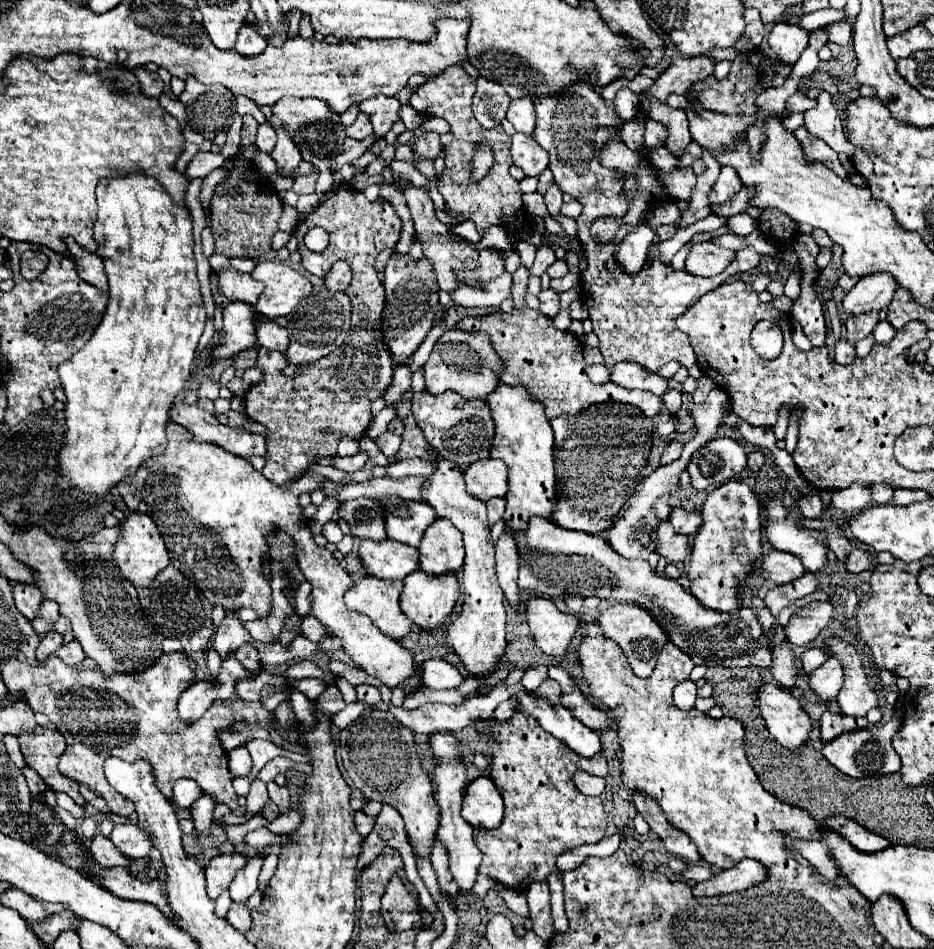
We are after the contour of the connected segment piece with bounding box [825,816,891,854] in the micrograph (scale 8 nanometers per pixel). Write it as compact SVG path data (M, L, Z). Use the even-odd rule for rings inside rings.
M833 816L829 822L825 822L829 828L835 828L835 832L839 832L841 836L845 836L857 850L861 852L879 852L879 850L885 850L887 846L891 846L891 842L883 836L877 836L873 832L869 832L867 828L863 828L861 824L849 820L849 818L843 818L843 816Z

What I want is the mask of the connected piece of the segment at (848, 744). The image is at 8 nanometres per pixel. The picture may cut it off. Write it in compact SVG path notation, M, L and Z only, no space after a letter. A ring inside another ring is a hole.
M893 718L891 722L881 724L881 726L869 726L869 728L861 728L861 730L843 732L837 738L833 738L829 744L825 744L825 748L821 752L837 770L841 770L843 774L853 776L853 778L871 778L871 776L893 774L901 768L901 760L891 746L891 740L899 732L899 728L901 728L901 722L897 722L897 718Z

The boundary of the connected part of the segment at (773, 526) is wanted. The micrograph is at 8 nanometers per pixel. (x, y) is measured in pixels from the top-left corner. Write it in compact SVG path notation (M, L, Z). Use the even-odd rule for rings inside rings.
M767 498L767 538L773 548L789 552L801 558L807 572L819 572L827 566L827 538L821 530L805 528L795 520L779 502L779 498Z

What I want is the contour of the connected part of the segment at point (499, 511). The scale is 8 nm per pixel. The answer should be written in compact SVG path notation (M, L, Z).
M491 498L491 500L487 500L487 510L489 510L489 524L495 524L497 520L503 518L505 498Z

